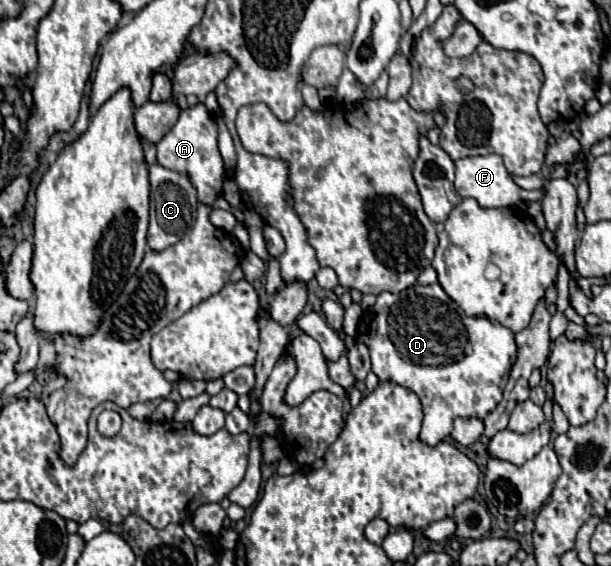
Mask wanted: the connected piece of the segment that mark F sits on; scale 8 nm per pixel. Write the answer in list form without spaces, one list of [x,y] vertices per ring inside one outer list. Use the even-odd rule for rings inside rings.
[[[496,153],[486,155],[486,157],[464,157],[464,159],[456,161],[454,187],[460,193],[460,197],[474,197],[482,207],[514,207],[520,203],[528,205],[532,201],[540,201],[540,197],[544,196],[544,188],[526,191],[526,189],[518,187],[512,179],[512,175],[506,171],[502,157]]]

